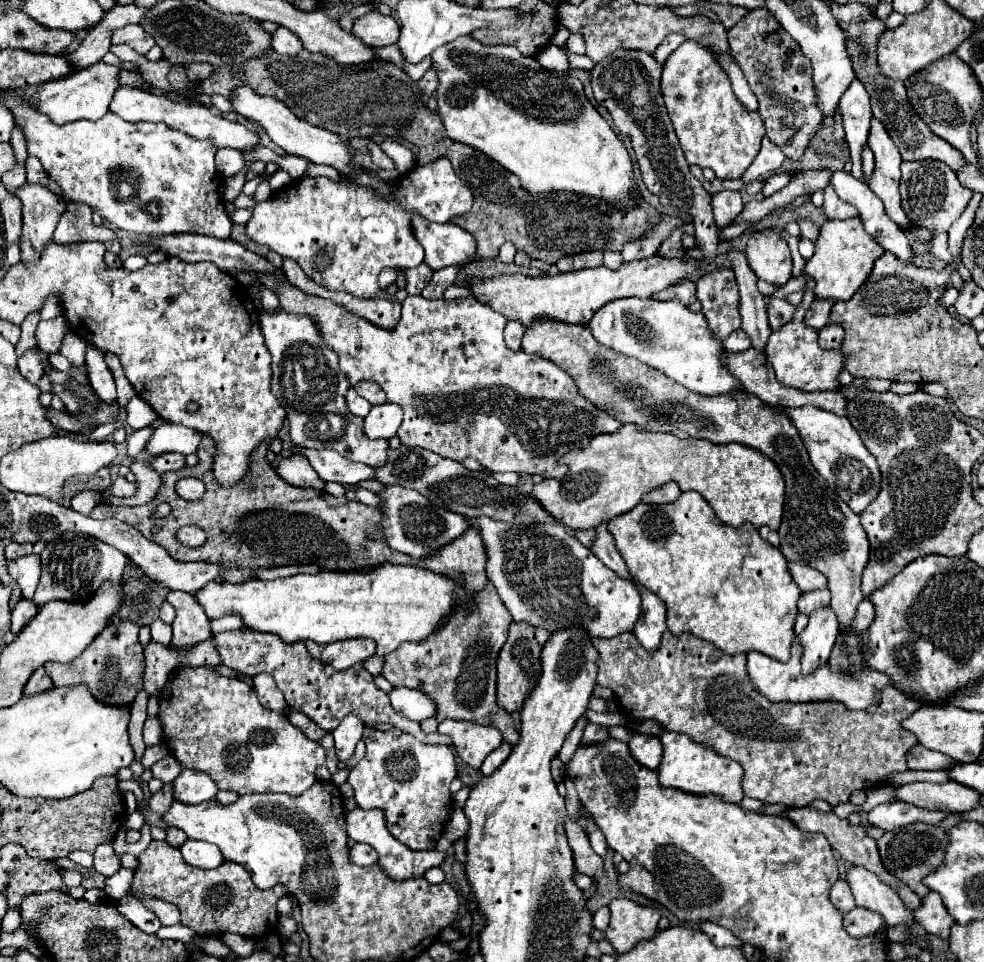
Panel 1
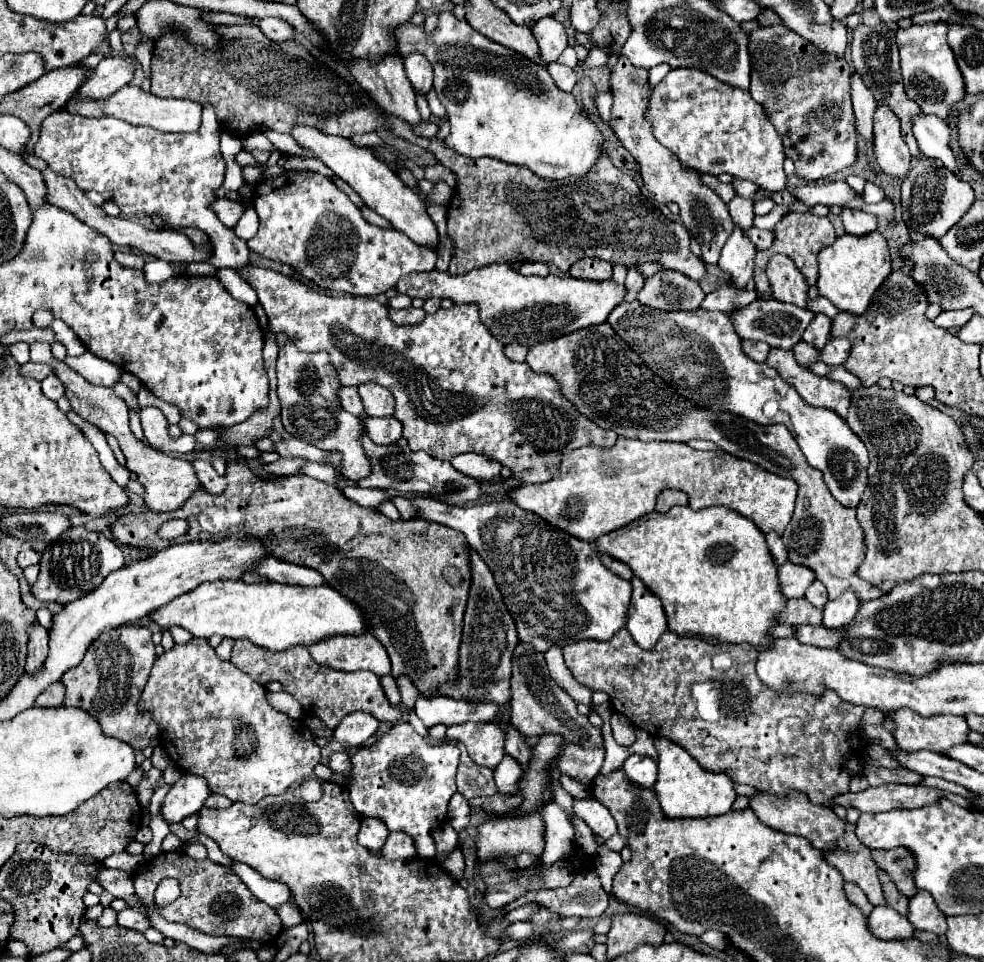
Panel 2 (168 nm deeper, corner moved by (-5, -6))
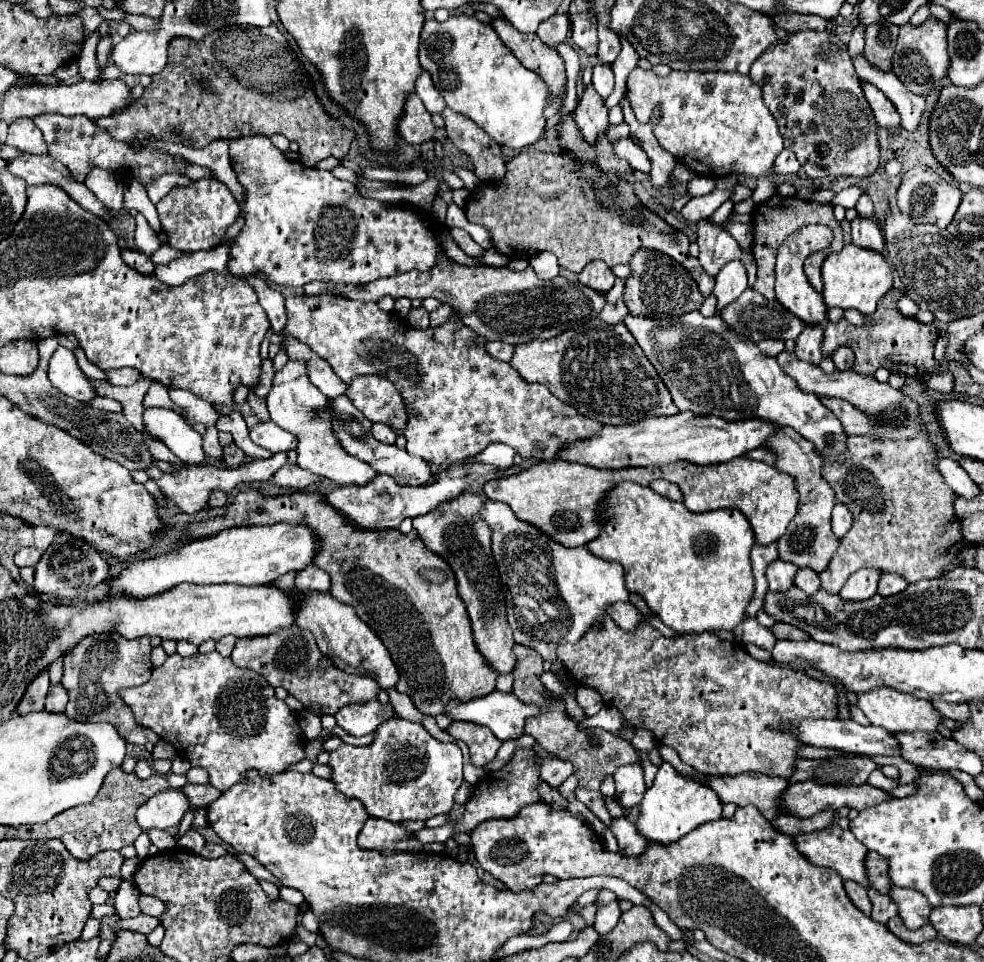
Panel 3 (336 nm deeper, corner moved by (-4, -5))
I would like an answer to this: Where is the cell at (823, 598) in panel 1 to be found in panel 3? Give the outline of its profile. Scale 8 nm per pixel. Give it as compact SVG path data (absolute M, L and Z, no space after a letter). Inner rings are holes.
M800 567L794 575L794 585L798 585L802 591L806 593L816 593L818 587L820 587L820 577L818 573L814 573L812 569L806 569L806 567Z

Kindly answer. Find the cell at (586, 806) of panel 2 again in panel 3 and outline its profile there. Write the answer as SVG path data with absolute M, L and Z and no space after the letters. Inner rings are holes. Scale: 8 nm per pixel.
M614 819L610 829L614 831L616 839L618 839L618 847L622 849L622 853L626 855L642 855L648 847L648 841L636 831L636 827L628 821L628 819Z

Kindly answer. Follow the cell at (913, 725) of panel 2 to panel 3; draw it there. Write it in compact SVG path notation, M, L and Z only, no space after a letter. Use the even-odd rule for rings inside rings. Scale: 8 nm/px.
M876 687L876 689L870 689L866 693L858 693L856 697L858 697L858 707L870 719L870 723L876 725L876 727L888 729L890 733L896 733L896 731L908 731L908 733L914 733L914 731L936 731L936 727L942 723L940 721L942 715L932 707L930 701L916 699L914 695L902 693L898 689Z

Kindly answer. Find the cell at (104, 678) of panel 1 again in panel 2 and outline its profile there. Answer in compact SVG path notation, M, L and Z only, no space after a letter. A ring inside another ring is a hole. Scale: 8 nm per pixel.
M121 626L103 638L97 638L87 650L83 662L63 674L61 682L65 686L65 706L79 706L97 718L107 736L115 736L135 750L143 750L157 742L159 726L151 716L139 716L141 692L147 684L151 666L155 662L155 650L151 642L151 630L141 626Z

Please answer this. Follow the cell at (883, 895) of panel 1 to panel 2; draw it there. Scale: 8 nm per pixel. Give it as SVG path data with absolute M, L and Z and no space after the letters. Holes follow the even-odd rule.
M845 832L837 844L837 850L823 854L825 860L841 872L845 882L853 882L865 892L873 906L887 906L887 898L877 880L877 866L871 860L871 850L859 842L853 832Z

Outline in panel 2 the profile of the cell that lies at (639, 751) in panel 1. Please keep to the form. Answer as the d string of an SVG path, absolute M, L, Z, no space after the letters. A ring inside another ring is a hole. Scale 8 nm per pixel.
M631 754L623 762L623 770L631 782L637 782L639 786L653 788L657 782L657 762L649 756L639 756Z

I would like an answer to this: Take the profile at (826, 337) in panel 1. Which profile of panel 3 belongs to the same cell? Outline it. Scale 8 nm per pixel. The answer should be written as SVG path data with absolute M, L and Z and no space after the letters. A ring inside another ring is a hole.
M840 347L840 349L834 351L832 361L834 361L836 369L840 369L840 371L852 369L852 365L854 365L854 353L852 353L850 347Z

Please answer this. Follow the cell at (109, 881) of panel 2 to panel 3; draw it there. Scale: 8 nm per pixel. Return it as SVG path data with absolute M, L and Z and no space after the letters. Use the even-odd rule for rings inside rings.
M142 895L140 897L140 907L142 907L142 913L150 913L154 917L160 917L164 913L164 903L156 897L148 897L148 895Z

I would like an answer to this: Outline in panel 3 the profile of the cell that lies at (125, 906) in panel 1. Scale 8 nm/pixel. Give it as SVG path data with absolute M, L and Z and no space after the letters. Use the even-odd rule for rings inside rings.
M122 881L120 889L116 891L116 903L114 903L114 907L118 909L118 915L120 915L122 919L140 915L138 899L140 899L140 891L138 891L138 887L134 885L134 881Z

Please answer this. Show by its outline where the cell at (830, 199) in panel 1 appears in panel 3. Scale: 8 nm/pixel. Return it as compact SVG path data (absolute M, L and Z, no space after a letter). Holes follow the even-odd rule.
M854 219L852 221L852 243L876 253L884 253L884 237L880 227L872 219Z

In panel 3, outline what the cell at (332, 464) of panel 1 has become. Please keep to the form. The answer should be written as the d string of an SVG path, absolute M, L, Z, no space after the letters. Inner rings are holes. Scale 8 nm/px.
M264 421L264 423L254 425L250 429L250 439L258 447L270 449L272 453L294 449L294 437L290 437L290 433L282 431L274 421Z

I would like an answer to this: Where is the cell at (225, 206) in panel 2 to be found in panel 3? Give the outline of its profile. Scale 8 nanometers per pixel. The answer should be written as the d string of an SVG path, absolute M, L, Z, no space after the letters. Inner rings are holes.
M198 179L186 187L176 187L156 203L156 209L162 231L168 237L168 245L184 253L214 249L220 243L226 227L230 227L240 215L240 205L236 203L230 189L216 179Z

